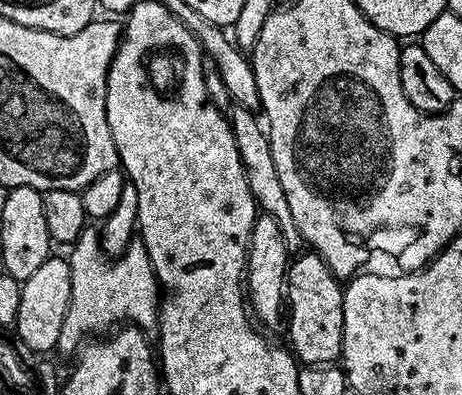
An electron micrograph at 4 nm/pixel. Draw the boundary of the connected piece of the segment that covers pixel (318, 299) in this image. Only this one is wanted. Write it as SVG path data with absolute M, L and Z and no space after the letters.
M305 251L305 253L301 255L301 257L293 256L291 258L288 267L288 280L286 282L286 305L287 308L290 310L286 317L286 329L288 325L288 337L290 340L292 340L292 345L290 344L291 352L295 354L295 356L299 358L299 360L303 362L304 365L333 364L333 362L335 362L337 358L340 357L340 348L342 347L342 339L344 338L344 291L342 288L341 278L335 277L335 275L332 274L328 264L326 264L325 261L323 261L323 259L321 259L318 254L311 251Z

